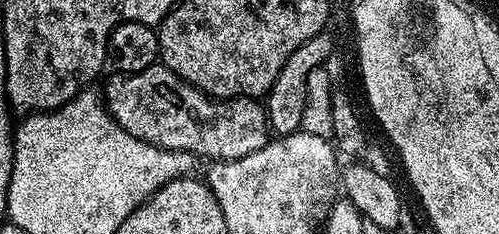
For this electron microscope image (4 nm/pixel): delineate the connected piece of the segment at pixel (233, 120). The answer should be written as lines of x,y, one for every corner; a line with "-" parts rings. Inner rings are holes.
155,65
150,70
135,75
114,77
106,87
106,95
104,91
104,106
118,127
132,137
142,139
153,147
161,147
164,151
184,151
191,156
203,155
204,158
210,159
209,161
239,159
248,153
256,153
256,149
268,142
266,109
261,102
243,98
211,101
209,98
200,97
199,92
193,89
187,90
186,99
177,99
166,84
174,82
174,74
161,65

